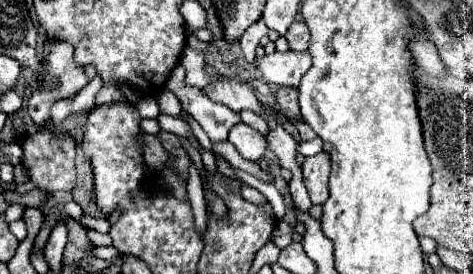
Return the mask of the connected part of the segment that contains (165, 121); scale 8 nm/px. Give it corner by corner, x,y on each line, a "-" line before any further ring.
161,114
157,120
159,120
161,128
167,130
167,132
173,132
179,138
193,138
191,126
187,122
183,122
181,118
175,118
175,116
169,116
169,114

